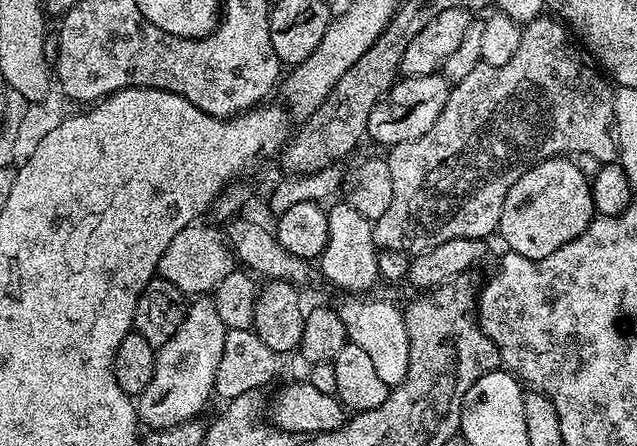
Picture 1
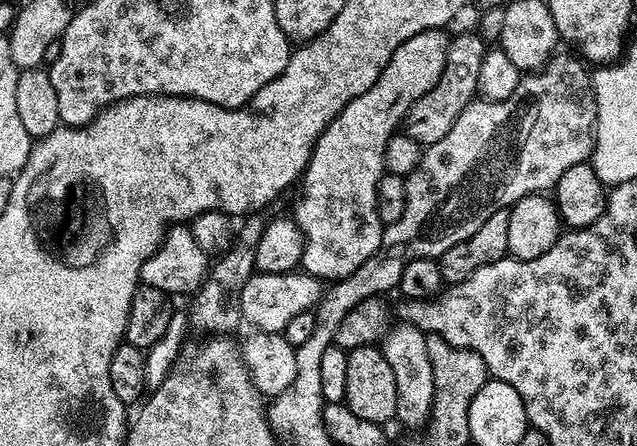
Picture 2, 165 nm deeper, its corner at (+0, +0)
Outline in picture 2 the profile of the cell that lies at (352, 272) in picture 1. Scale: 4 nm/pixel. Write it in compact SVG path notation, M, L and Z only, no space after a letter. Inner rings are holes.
M431 28L422 34L414 34L414 38L406 38L406 42L402 42L402 46L394 50L390 62L386 62L374 86L370 86L366 94L358 94L358 98L348 103L316 139L316 145L312 147L312 157L308 159L308 167L302 177L304 193L296 204L294 219L304 235L303 271L317 280L335 282L346 278L354 274L354 270L358 270L358 266L362 266L366 258L370 258L380 249L386 226L380 221L376 209L376 184L386 172L384 147L392 136L397 135L410 106L414 106L414 102L418 102L422 94L430 91L438 78L442 78L450 43L449 33L446 33L447 31Z

